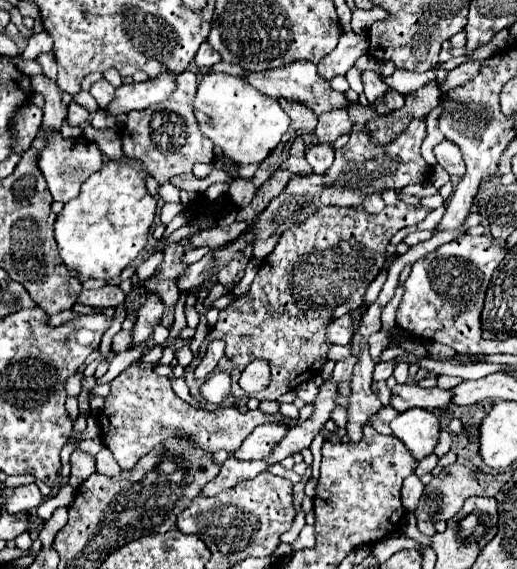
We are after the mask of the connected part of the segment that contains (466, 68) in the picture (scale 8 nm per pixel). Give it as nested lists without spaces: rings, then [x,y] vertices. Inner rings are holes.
[[[476,59],[476,61],[468,61],[468,63],[462,63],[455,69],[448,72],[446,80],[440,83],[440,89],[448,91],[457,86],[462,86],[464,83],[468,83],[468,79],[476,77],[478,71],[482,71],[482,65],[486,63],[486,59]]]

